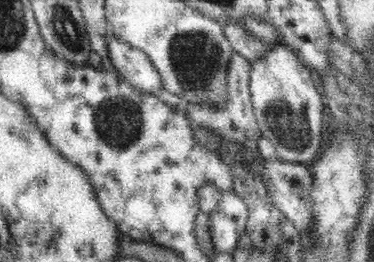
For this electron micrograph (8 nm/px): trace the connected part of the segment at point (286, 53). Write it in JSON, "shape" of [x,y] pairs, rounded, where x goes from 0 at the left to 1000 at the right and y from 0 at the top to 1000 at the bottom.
{"shape":[[[749,149],[735,168],[722,172],[722,191],[703,218],[668,233],[668,240],[668,374],[701,523],[711,523],[727,542],[746,603],[829,634],[861,573],[856,557],[866,542],[861,344],[840,275],[807,248],[791,218],[791,202]]]}

